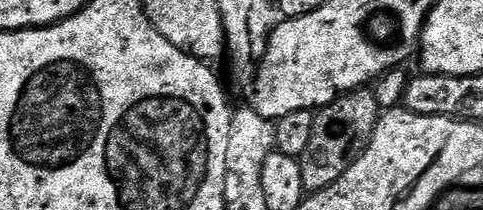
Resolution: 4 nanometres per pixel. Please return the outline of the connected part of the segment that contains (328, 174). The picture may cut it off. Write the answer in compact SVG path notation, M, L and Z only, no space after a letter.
M361 88L351 90L349 94L341 94L316 114L310 144L299 158L302 184L308 194L317 194L319 190L330 188L334 180L344 175L348 165L362 156L365 148L372 143L372 133L381 113L375 93L371 89Z

